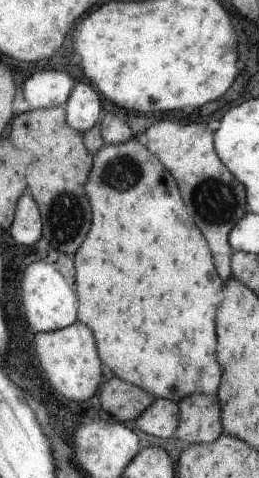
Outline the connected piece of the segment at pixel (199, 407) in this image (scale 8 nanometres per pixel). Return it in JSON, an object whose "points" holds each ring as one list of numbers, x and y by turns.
{"points":[[191,395,178,401,180,423,175,437,185,445,211,443,223,433,217,395]]}

